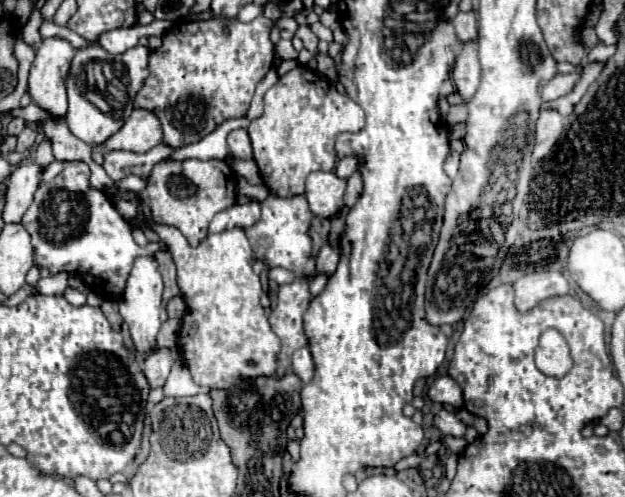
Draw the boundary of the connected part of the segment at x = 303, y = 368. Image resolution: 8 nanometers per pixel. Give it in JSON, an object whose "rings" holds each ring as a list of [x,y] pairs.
{"rings":[[[299,348],[293,352],[293,372],[307,384],[313,378],[313,360],[309,348]]]}

